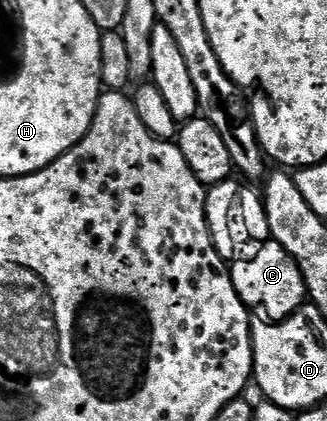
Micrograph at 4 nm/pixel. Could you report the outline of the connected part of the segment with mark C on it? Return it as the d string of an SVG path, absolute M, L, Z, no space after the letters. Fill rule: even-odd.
M268 241L252 260L240 260L230 266L232 284L240 300L251 311L259 310L263 319L283 322L307 301L306 281L294 257L276 241Z

